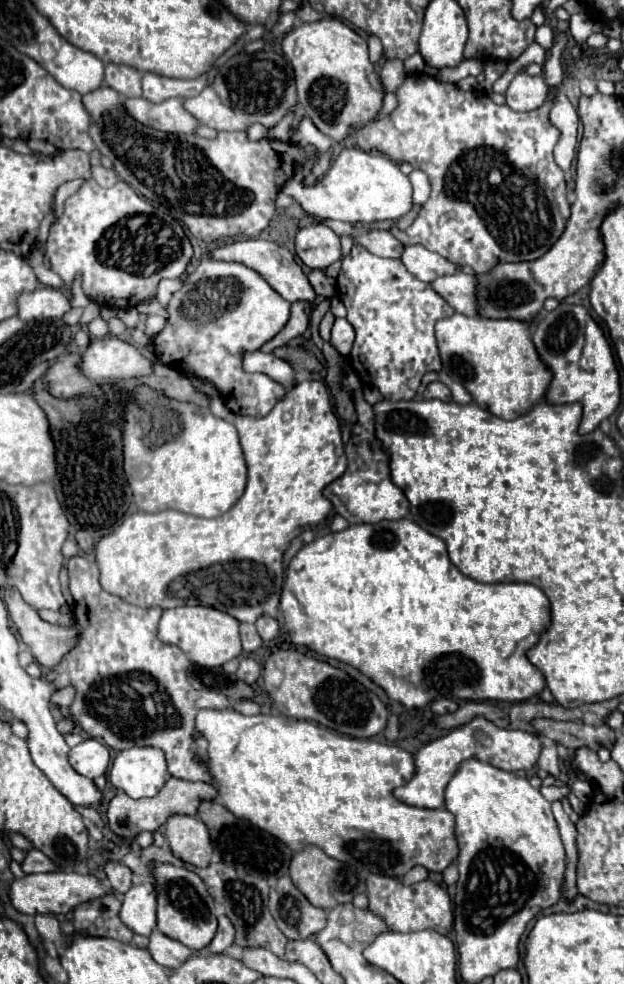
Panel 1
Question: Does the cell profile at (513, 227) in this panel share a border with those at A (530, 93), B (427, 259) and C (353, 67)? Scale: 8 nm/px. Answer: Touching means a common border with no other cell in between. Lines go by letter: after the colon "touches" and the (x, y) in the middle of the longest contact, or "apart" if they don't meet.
A: touches (530, 109)
B: touches (434, 251)
C: touches (367, 123)

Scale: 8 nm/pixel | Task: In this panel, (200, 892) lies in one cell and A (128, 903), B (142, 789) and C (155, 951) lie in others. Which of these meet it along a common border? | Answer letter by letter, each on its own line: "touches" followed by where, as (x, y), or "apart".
A: touches (156, 903)
B: apart
C: touches (174, 939)

